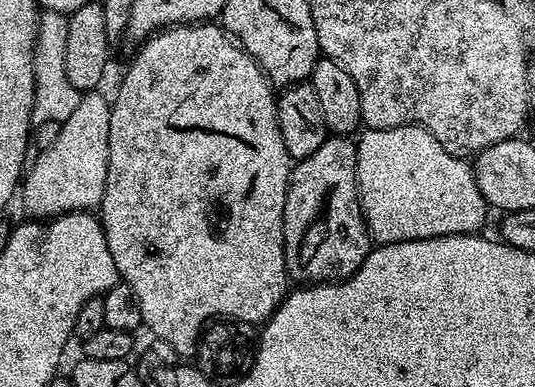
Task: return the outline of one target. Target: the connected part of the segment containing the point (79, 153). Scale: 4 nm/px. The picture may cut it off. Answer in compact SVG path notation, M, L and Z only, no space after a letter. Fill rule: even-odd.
M100 91L84 93L76 109L62 124L53 145L30 161L21 181L23 208L28 217L46 222L64 212L91 212L103 203L108 166L109 114L111 103Z

